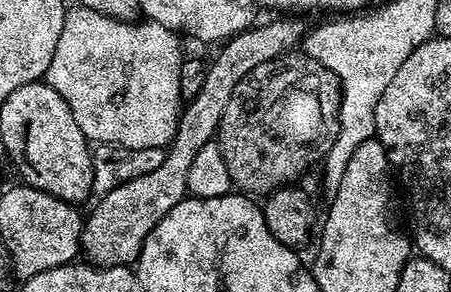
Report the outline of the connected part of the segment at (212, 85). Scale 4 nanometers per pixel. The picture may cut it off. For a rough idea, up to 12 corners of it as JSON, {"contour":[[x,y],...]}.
{"contour":[[300,17],[236,34],[184,103],[163,164],[96,199],[81,231],[92,265],[132,267],[187,197],[235,84],[300,47]]}

